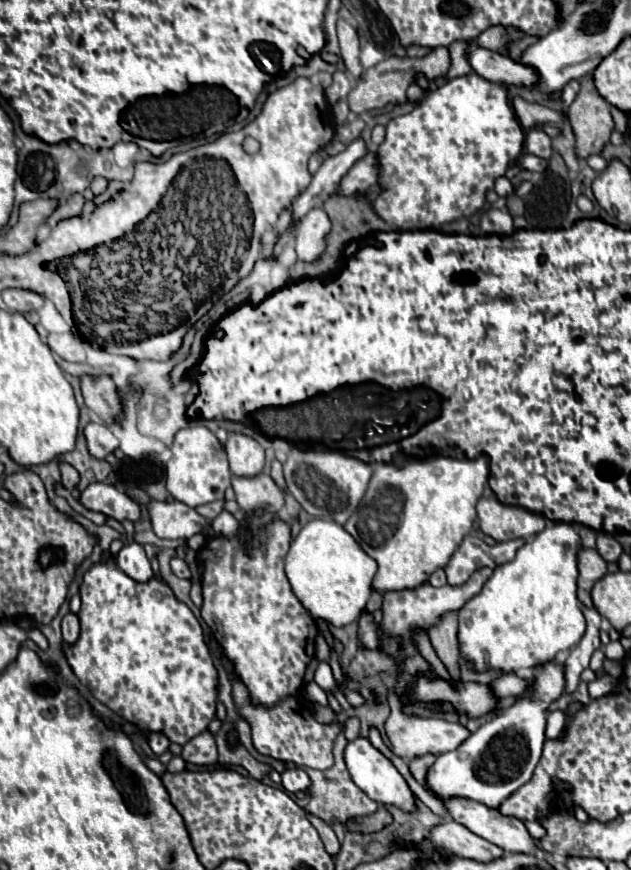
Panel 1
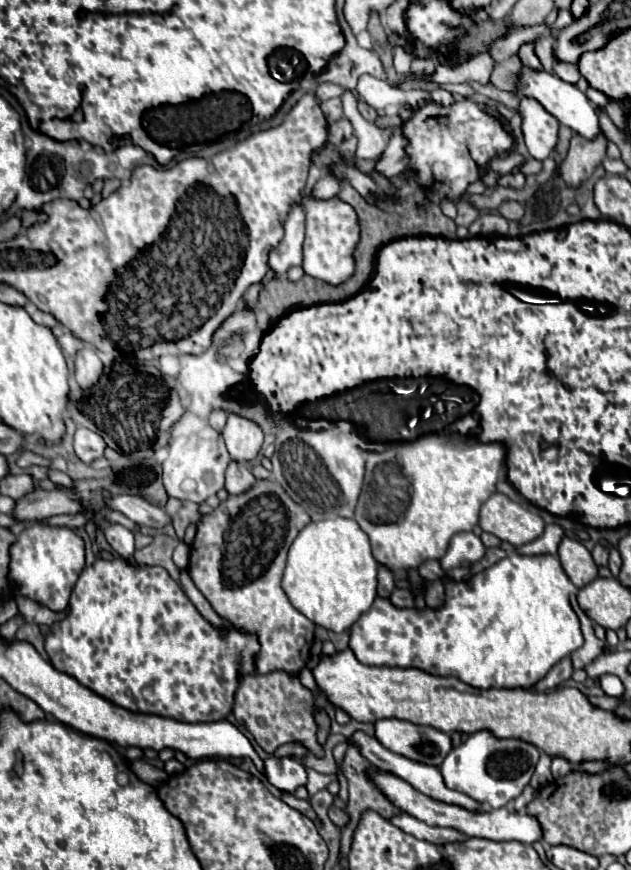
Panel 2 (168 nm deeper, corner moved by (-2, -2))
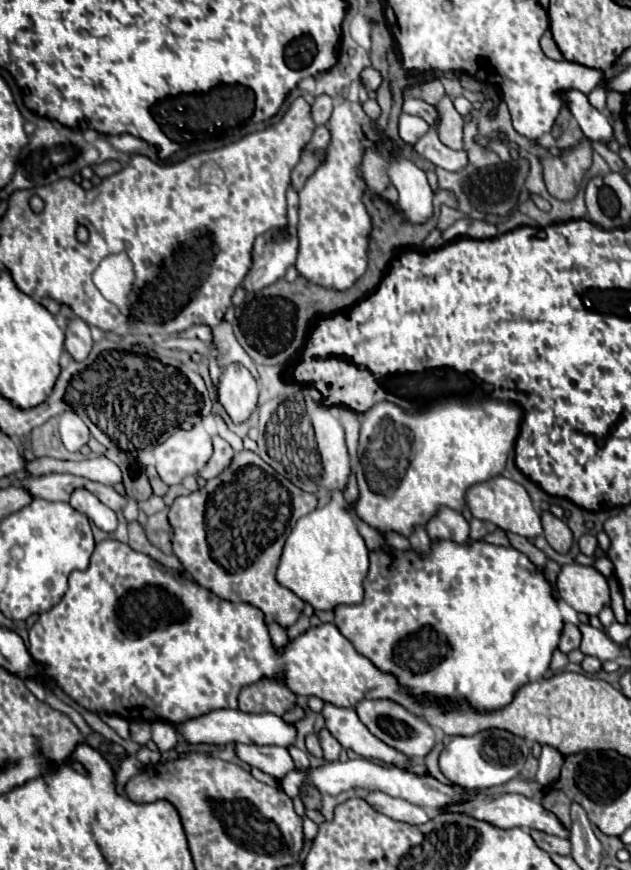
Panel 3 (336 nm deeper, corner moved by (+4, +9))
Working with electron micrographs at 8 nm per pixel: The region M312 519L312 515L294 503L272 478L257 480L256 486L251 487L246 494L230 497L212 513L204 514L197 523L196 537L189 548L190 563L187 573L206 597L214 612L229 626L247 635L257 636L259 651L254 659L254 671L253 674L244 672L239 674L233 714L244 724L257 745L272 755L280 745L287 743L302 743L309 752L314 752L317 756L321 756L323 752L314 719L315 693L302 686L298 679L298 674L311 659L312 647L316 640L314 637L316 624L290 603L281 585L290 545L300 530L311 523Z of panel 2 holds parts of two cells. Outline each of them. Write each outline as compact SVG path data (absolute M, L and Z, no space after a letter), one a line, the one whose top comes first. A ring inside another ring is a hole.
M270 478L257 480L256 486L240 497L224 500L197 523L187 573L229 626L257 636L259 651L253 674L283 671L297 677L311 659L316 624L290 603L281 579L291 543L312 519Z
M272 671L264 675L239 674L233 714L266 753L273 755L280 745L287 743L302 743L317 756L323 752L314 719L315 693L302 686L298 678L290 677L283 671Z

